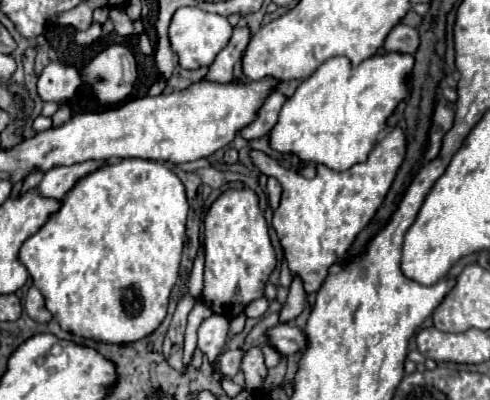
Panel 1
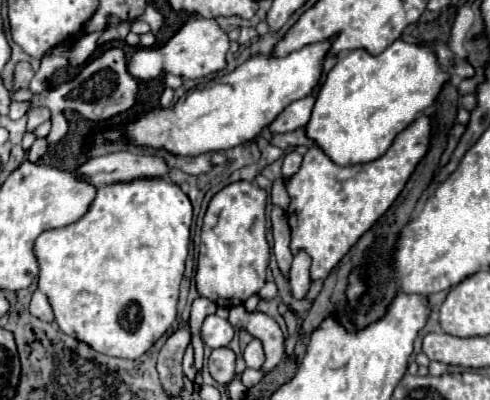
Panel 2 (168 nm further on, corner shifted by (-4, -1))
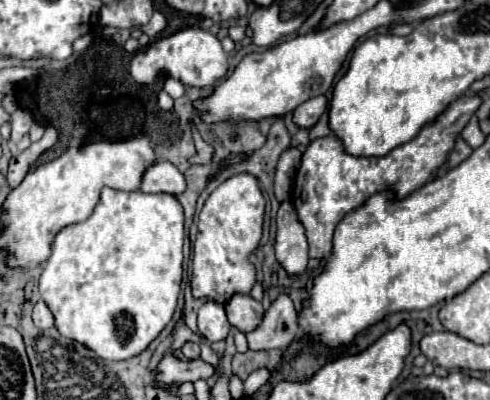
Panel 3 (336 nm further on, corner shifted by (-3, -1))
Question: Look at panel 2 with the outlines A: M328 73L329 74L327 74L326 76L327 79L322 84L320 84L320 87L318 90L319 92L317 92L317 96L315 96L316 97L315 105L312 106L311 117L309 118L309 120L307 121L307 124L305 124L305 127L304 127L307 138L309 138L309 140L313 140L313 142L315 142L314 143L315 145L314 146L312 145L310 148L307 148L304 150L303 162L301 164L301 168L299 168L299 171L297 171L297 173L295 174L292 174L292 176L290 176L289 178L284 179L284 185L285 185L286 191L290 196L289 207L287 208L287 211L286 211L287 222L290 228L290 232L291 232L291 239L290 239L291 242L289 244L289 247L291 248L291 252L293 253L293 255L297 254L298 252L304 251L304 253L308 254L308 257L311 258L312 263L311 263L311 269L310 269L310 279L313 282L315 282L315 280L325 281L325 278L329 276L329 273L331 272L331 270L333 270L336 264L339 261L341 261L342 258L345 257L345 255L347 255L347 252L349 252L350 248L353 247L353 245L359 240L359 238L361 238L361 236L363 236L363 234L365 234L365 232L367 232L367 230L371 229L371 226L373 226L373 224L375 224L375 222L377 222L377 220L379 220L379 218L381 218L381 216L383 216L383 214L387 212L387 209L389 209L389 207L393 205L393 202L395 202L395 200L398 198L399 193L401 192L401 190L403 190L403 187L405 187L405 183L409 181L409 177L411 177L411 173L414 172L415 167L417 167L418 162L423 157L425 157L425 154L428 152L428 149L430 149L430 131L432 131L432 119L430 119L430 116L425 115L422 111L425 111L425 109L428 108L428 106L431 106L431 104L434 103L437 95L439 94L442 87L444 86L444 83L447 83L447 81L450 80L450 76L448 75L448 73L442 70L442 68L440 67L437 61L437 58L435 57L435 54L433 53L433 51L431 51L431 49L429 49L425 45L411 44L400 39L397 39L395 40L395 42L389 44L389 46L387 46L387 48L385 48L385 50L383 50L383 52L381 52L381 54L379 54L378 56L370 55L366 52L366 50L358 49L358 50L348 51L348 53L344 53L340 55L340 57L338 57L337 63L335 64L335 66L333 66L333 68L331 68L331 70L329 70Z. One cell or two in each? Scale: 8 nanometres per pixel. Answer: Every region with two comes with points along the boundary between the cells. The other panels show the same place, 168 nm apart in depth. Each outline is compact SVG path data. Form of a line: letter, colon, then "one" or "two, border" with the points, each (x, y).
A: two, border (422, 112), (392, 139), (378, 158), (371, 161), (338, 165), (315, 145)

